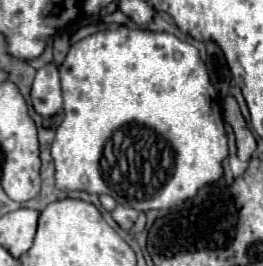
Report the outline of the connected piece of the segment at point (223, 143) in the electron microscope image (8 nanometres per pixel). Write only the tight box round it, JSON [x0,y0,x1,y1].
[50,27,228,211]

